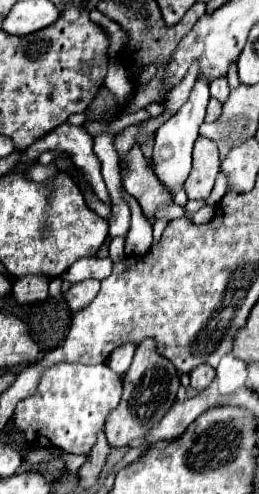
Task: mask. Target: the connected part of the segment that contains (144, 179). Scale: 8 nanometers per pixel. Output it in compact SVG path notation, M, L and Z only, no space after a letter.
M131 149L131 153L127 155L127 171L121 169L121 175L125 191L139 201L149 221L153 221L153 213L157 211L157 207L173 201L173 197L155 177L153 169L147 165L141 149Z

